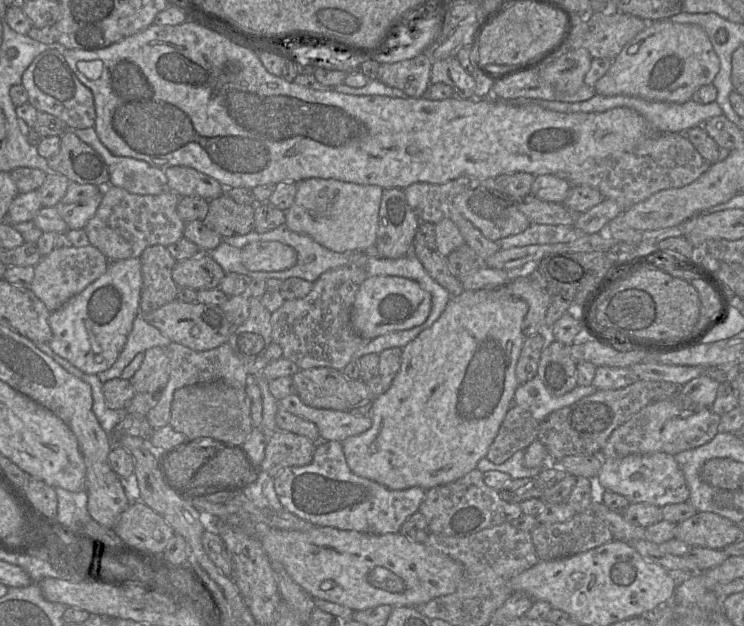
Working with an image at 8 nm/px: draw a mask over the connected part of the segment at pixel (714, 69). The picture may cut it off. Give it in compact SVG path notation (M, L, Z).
M661 19L648 22L647 27L631 39L621 50L621 52L612 60L609 70L596 82L594 88L597 94L603 96L627 95L635 96L649 101L684 103L691 100L693 93L701 86L712 84L715 76L719 72L720 61L714 51L713 45L706 32L698 25L682 24L672 22L670 19Z

